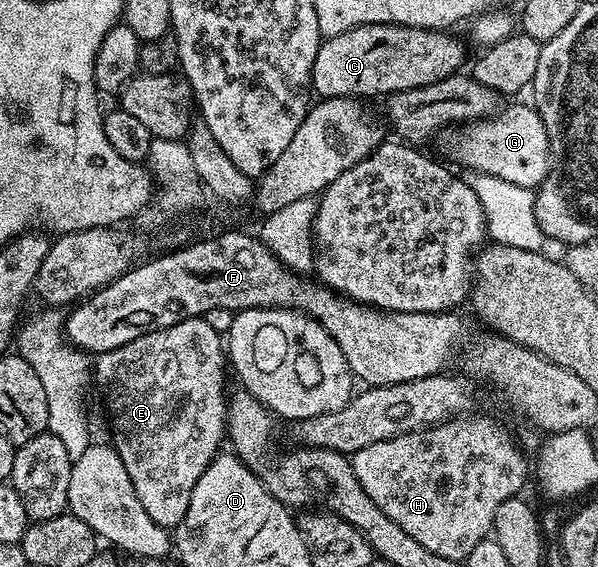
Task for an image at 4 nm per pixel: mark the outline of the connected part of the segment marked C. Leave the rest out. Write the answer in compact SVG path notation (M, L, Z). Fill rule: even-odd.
M363 25L342 35L325 37L314 55L312 92L317 98L387 98L407 89L426 87L452 77L465 68L464 45L443 29L405 25Z

